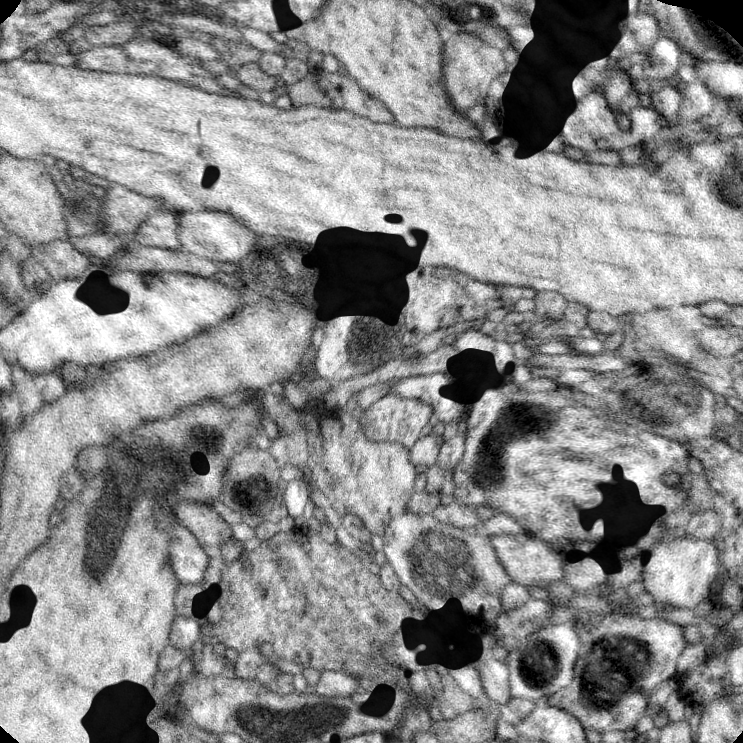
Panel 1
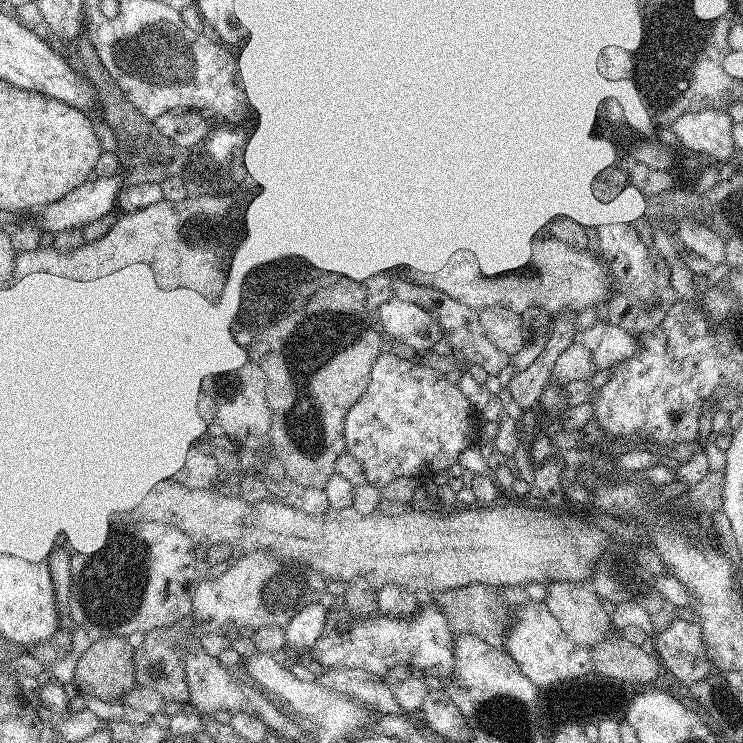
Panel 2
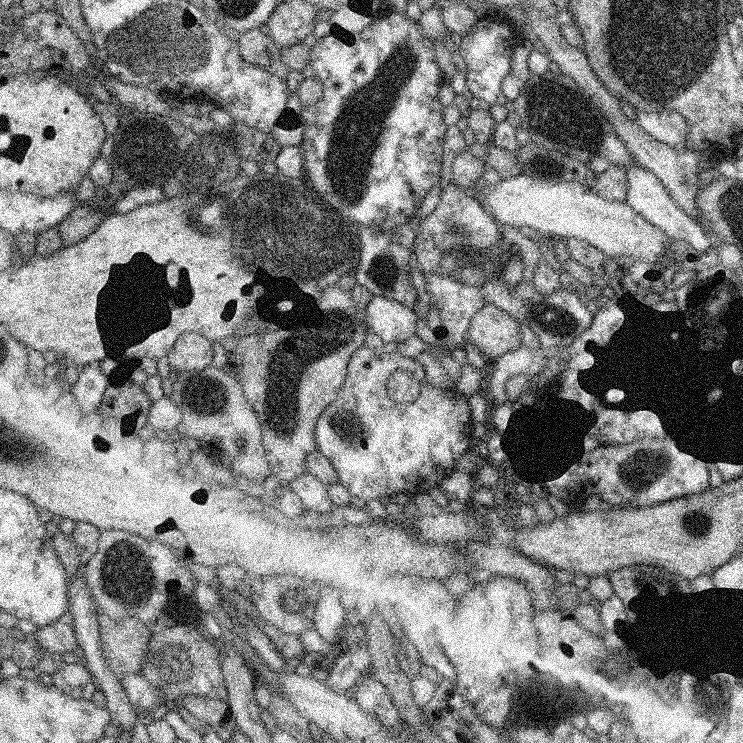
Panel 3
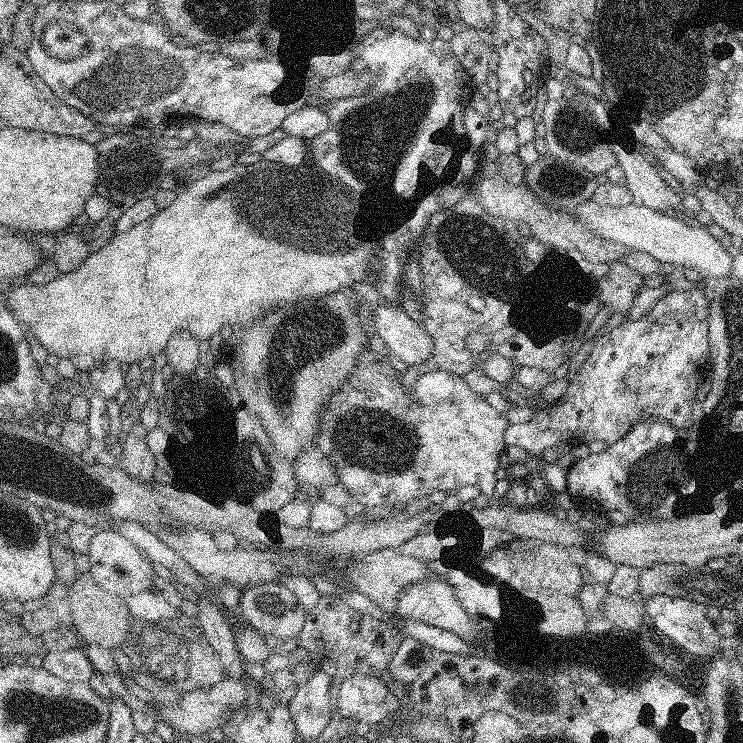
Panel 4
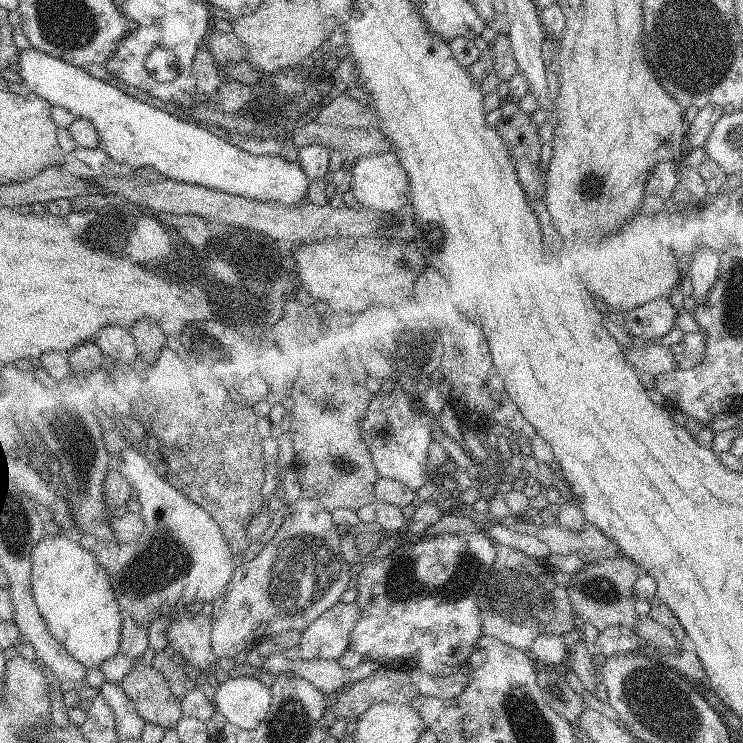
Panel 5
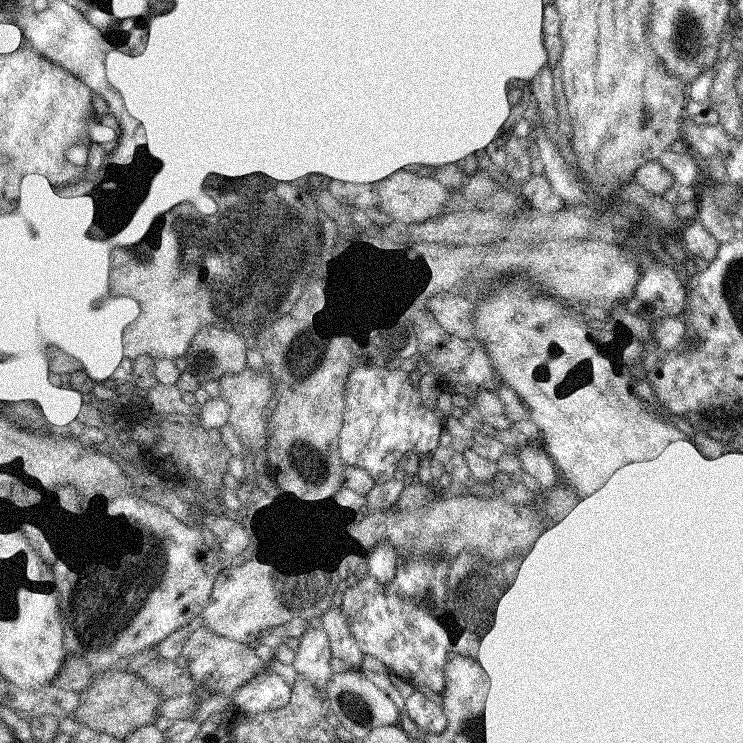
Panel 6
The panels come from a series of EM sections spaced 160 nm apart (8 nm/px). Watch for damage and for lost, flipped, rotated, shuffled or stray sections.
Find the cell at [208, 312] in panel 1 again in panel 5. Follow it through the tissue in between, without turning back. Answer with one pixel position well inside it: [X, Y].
[138, 135]

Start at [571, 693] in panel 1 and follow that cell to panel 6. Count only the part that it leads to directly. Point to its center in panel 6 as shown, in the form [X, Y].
[297, 728]

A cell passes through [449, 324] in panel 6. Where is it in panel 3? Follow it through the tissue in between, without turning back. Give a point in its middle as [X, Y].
[492, 332]

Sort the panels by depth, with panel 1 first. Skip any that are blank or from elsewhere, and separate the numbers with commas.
1, 5, 6, 2, 3, 4

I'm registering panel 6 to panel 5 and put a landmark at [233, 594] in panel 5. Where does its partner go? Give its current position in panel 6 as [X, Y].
[236, 590]

